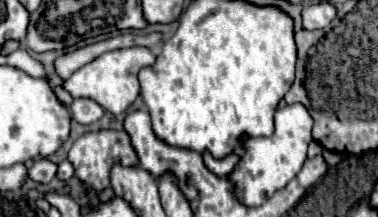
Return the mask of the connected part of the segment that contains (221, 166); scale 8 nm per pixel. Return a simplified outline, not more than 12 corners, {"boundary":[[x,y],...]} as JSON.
{"boundary":[[209,152],[203,154],[205,166],[217,176],[229,176],[241,156],[231,154],[215,160]]}

